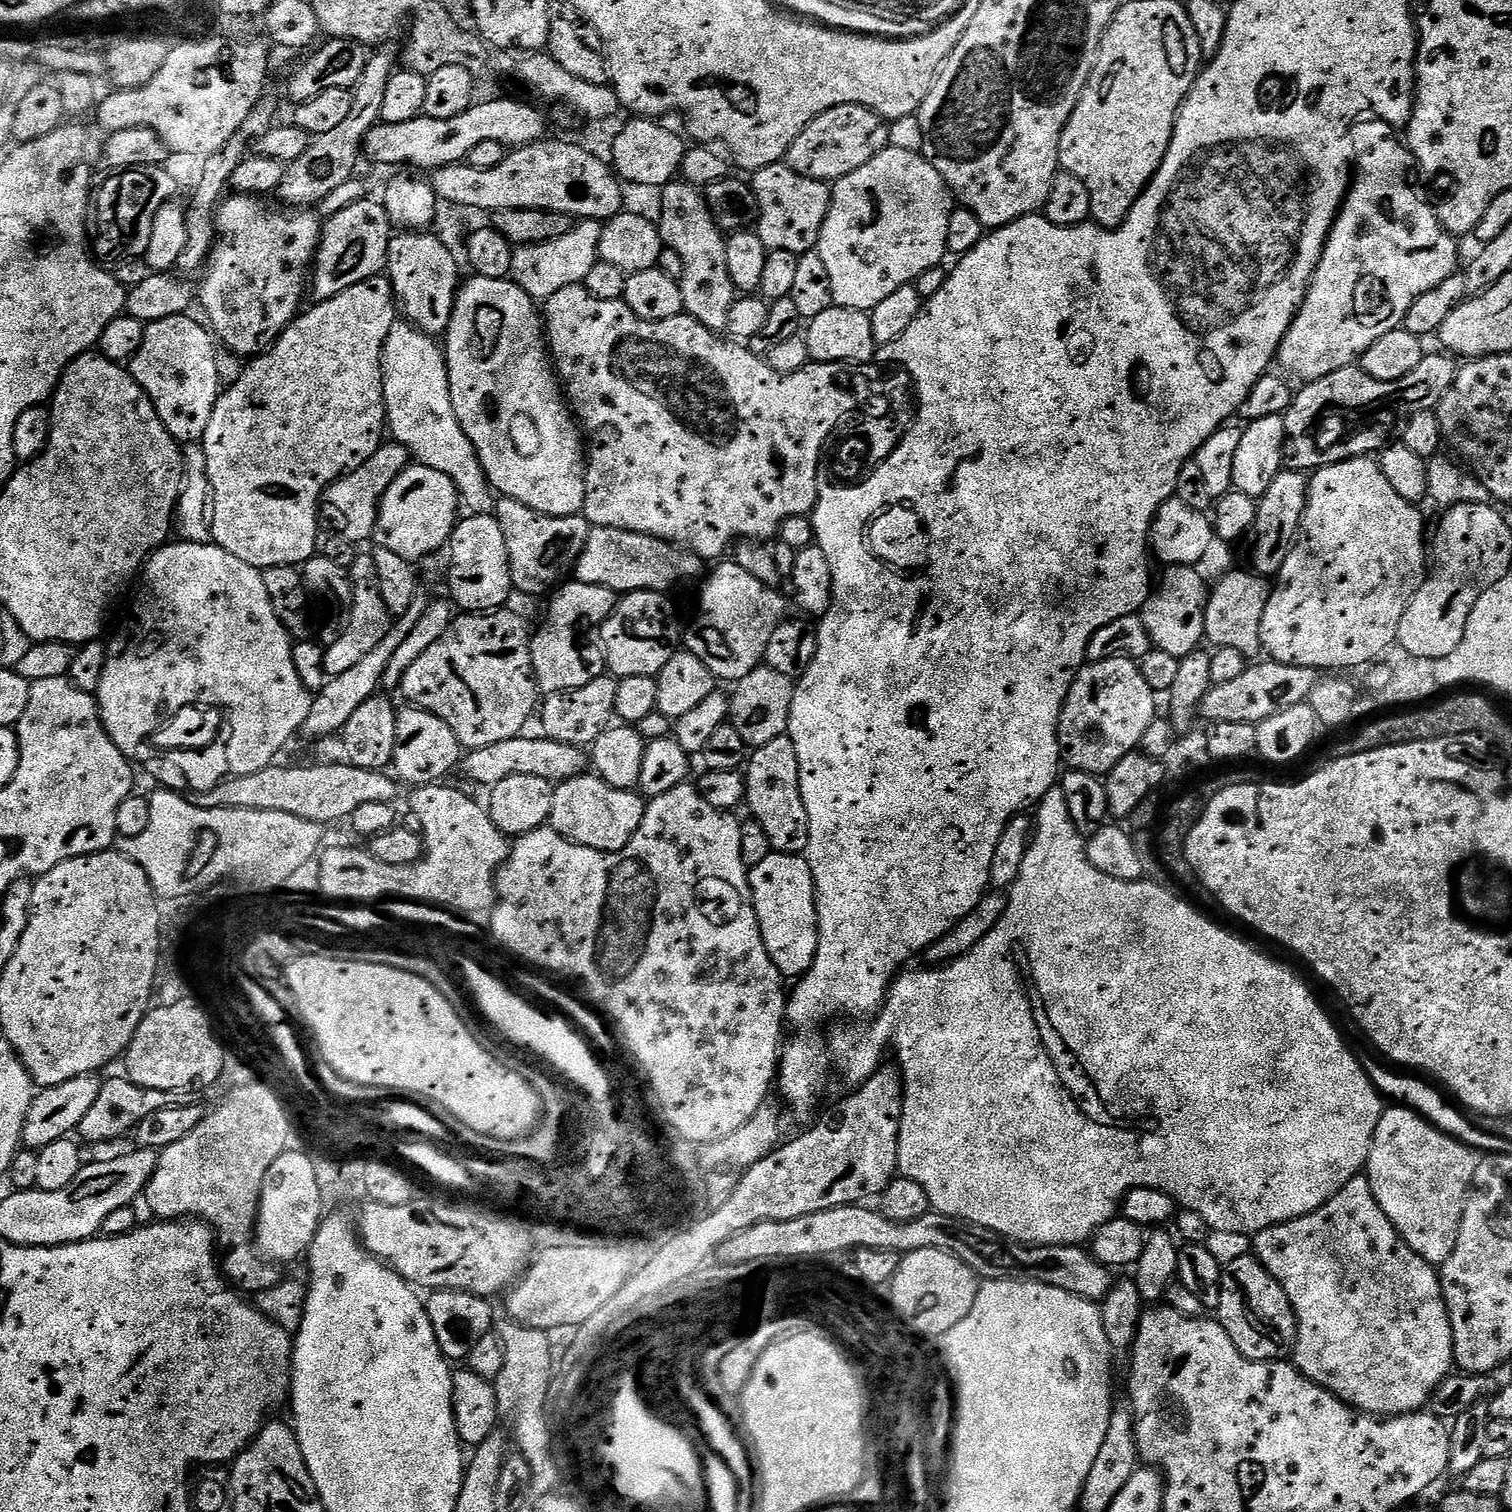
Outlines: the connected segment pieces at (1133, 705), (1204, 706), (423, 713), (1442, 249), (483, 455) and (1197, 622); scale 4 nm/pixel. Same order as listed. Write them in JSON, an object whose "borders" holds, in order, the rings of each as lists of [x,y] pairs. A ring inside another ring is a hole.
{"borders":[[[[1119,656],[1085,663],[1076,673],[1076,681],[1068,692],[1064,709],[1060,711],[1060,754],[1063,763],[1078,772],[1108,773],[1114,766],[1118,766],[1118,762],[1122,762],[1122,758],[1139,749],[1142,734],[1146,734],[1150,722],[1158,718],[1156,700],[1157,693],[1152,692],[1150,686],[1146,686],[1146,678],[1142,678],[1137,661]]],[[[1275,662],[1263,663],[1256,664],[1253,668],[1252,665],[1245,667],[1244,672],[1234,678],[1234,682],[1215,685],[1206,694],[1206,698],[1200,701],[1199,715],[1205,716],[1212,724],[1246,722],[1258,725],[1282,710],[1305,703],[1318,683],[1317,669]]],[[[404,706],[397,711],[396,729],[394,730],[394,754],[392,755],[391,767],[396,768],[395,775],[408,783],[408,786],[419,786],[422,784],[435,784],[445,779],[444,775],[452,767],[459,765],[462,760],[462,749],[454,730],[446,726],[442,718],[438,718],[433,712],[427,712],[424,708],[415,706]]],[[[1381,120],[1358,124],[1354,129],[1354,179],[1340,206],[1332,233],[1324,244],[1324,253],[1304,305],[1280,344],[1278,353],[1278,364],[1290,375],[1297,376],[1300,382],[1326,378],[1326,374],[1334,374],[1334,370],[1353,367],[1384,335],[1403,325],[1410,306],[1414,306],[1418,298],[1457,275],[1457,241],[1440,225],[1435,207],[1431,203],[1428,205],[1416,181],[1416,158],[1401,141],[1400,144],[1396,141],[1396,136],[1393,128]]],[[[475,274],[469,277],[456,293],[446,333],[448,344],[443,345],[454,414],[475,446],[476,457],[488,475],[489,484],[501,497],[520,501],[544,516],[579,515],[583,511],[586,494],[586,444],[558,383],[546,343],[541,309],[537,301],[511,279],[495,280]]],[[[1173,564],[1163,569],[1164,577],[1161,580],[1159,577],[1152,595],[1139,613],[1140,621],[1146,626],[1146,634],[1152,639],[1153,648],[1161,648],[1166,650],[1166,654],[1183,658],[1205,643],[1210,588],[1204,585],[1200,570],[1199,567],[1186,564]]]]}

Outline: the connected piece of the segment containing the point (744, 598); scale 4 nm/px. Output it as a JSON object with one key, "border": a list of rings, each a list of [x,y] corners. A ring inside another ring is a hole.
{"border":[[[720,562],[700,588],[700,613],[696,616],[696,636],[685,631],[682,644],[698,657],[717,681],[735,682],[761,667],[770,634],[786,619],[788,604],[783,591],[766,586],[735,562]]]}

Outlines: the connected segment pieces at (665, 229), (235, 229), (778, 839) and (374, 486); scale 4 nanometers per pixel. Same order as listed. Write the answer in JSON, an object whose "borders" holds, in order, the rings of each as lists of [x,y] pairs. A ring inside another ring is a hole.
{"borders":[[[[673,182],[664,185],[659,196],[660,236],[665,248],[674,250],[684,263],[684,272],[679,279],[684,312],[710,329],[727,329],[730,306],[738,299],[738,289],[730,278],[730,266],[726,266],[725,233],[714,222],[705,193],[695,184]]],[[[232,194],[215,211],[216,237],[207,258],[204,286],[198,294],[198,304],[208,315],[206,324],[215,339],[229,352],[241,358],[255,358],[268,351],[301,311],[300,299],[306,296],[310,269],[320,247],[322,220],[312,210],[268,212],[255,195]]],[[[788,735],[774,738],[774,742],[766,742],[766,746],[755,749],[746,764],[746,779],[748,781],[748,795],[746,808],[749,808],[751,819],[757,820],[766,830],[766,838],[770,838],[770,846],[774,852],[785,852],[791,856],[807,853],[810,826],[806,818],[806,806],[802,802],[800,789],[800,771],[798,758],[794,754],[794,742]]],[[[384,442],[381,443],[380,449],[378,449],[368,461],[372,464],[372,468],[368,468],[368,472],[364,472],[364,484],[360,484],[360,476],[355,471],[351,473],[351,475],[356,479],[356,484],[347,484],[347,482],[341,478],[337,480],[335,484],[328,485],[320,496],[320,506],[318,509],[319,519],[323,521],[323,523],[325,520],[334,531],[345,532],[352,540],[358,539],[367,528],[369,531],[369,516],[373,511],[374,505],[379,501],[384,489],[391,484],[393,478],[408,467],[410,463],[410,453],[407,448],[403,448],[400,444]]]]}

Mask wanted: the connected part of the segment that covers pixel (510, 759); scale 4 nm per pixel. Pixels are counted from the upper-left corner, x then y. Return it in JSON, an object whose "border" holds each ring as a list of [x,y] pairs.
{"border":[[[521,734],[506,742],[494,742],[494,746],[477,748],[463,757],[462,769],[472,780],[491,786],[510,778],[514,774],[534,774],[534,778],[546,778],[553,782],[577,779],[586,768],[586,752],[575,744],[563,744],[547,738],[531,740],[528,734]]]}

